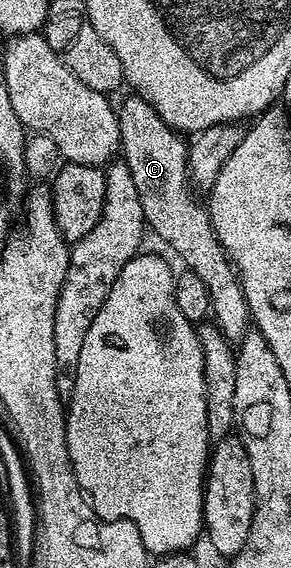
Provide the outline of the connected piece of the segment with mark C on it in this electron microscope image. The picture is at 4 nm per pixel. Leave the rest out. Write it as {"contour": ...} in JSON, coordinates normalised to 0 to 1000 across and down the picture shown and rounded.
{"contour":[[[447,164],[419,183],[402,183],[399,194],[419,250],[412,273],[454,305],[467,340],[481,340],[505,401],[533,407],[639,461],[636,475],[674,481],[674,488],[715,502],[732,567],[749,570],[777,597],[825,600],[866,576],[852,530],[818,481],[742,417],[718,370],[680,359],[677,342],[653,343],[649,257],[629,232],[584,224],[471,164]]]}

